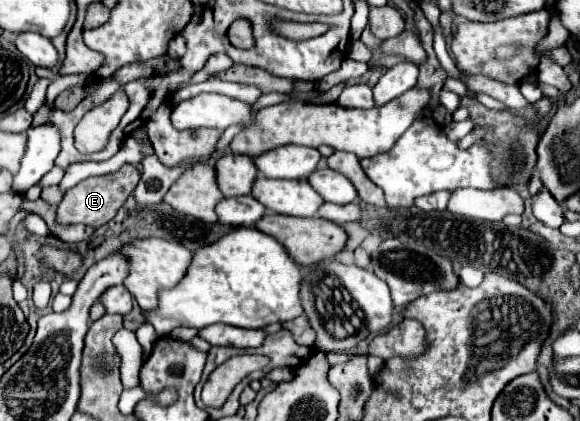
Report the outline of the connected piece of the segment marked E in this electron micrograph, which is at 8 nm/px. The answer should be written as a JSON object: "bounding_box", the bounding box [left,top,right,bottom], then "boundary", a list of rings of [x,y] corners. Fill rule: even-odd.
{"bounding_box":[57,163,141,229],"boundary":[[[125,163],[117,173],[109,173],[105,177],[89,177],[85,181],[81,181],[79,185],[65,191],[65,197],[57,209],[57,221],[63,225],[83,223],[93,229],[105,225],[107,221],[111,221],[117,215],[121,205],[127,201],[131,191],[137,187],[139,179],[141,179],[141,175],[139,175],[137,167]]]}

